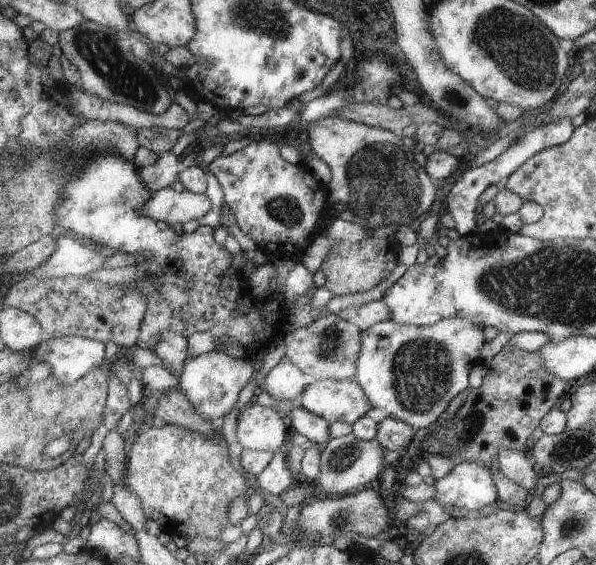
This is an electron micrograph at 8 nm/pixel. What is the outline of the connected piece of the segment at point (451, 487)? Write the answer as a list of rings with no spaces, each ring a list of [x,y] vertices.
[[[459,462],[444,478],[434,482],[436,493],[432,499],[441,506],[446,506],[446,510],[458,510],[458,508],[468,508],[468,510],[478,511],[480,508],[490,506],[499,500],[498,487],[494,484],[494,474],[490,472],[489,466],[472,462]]]

